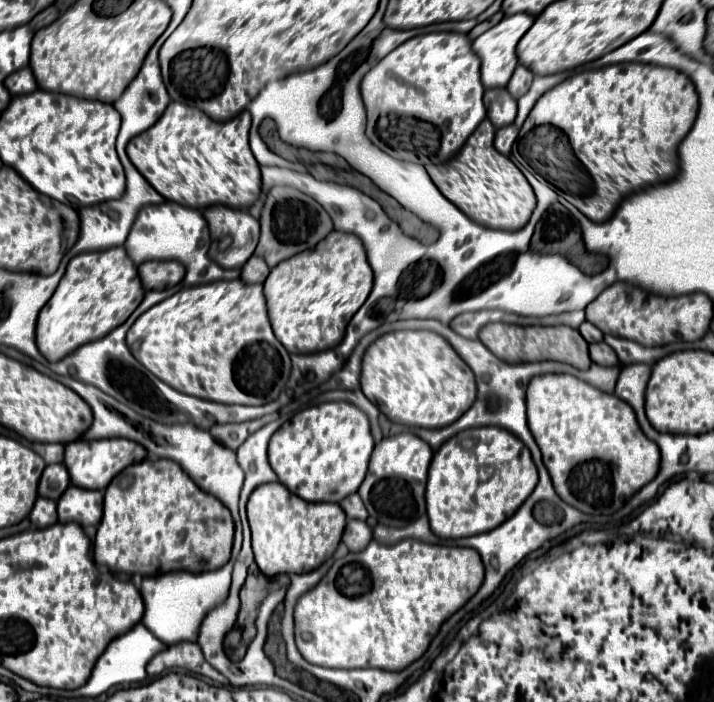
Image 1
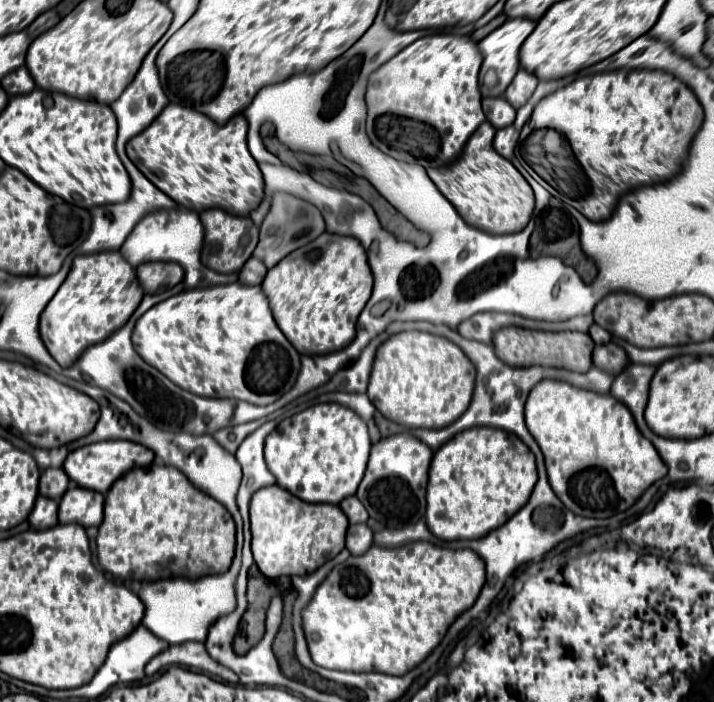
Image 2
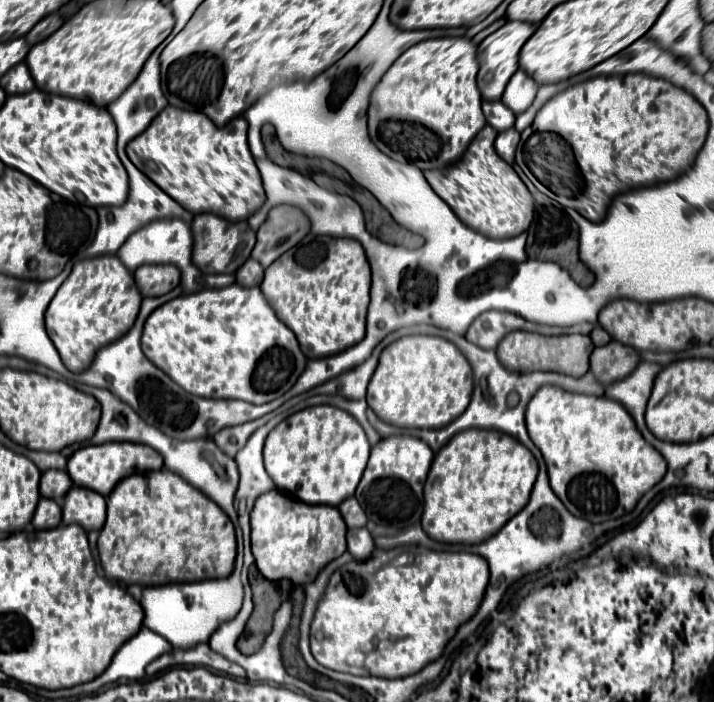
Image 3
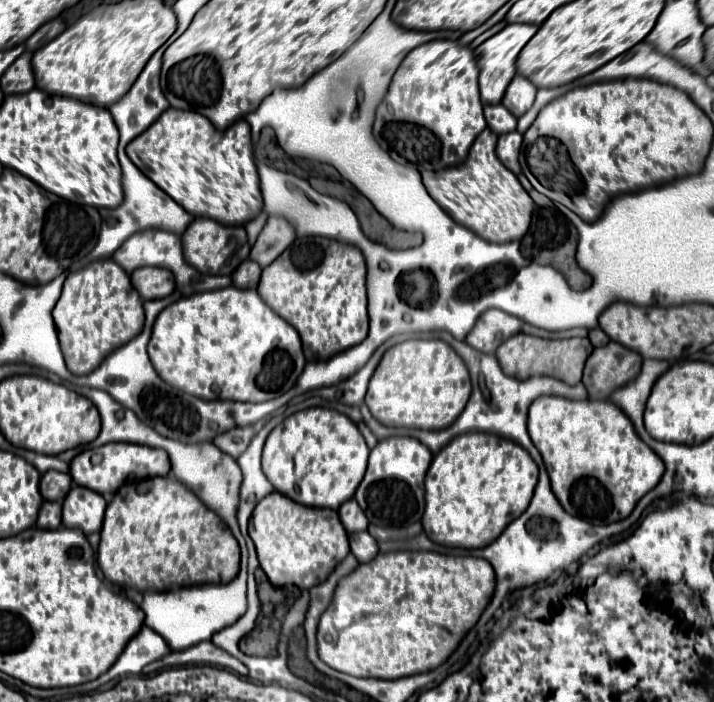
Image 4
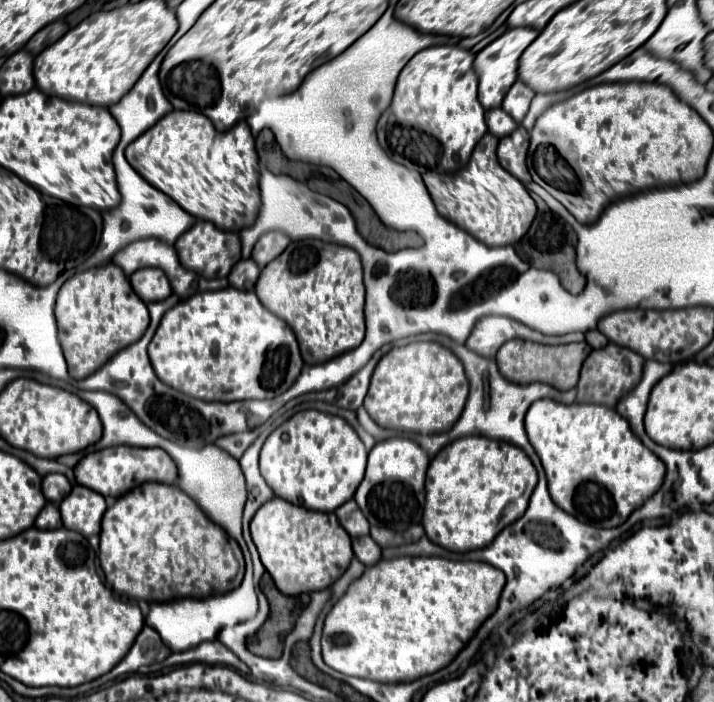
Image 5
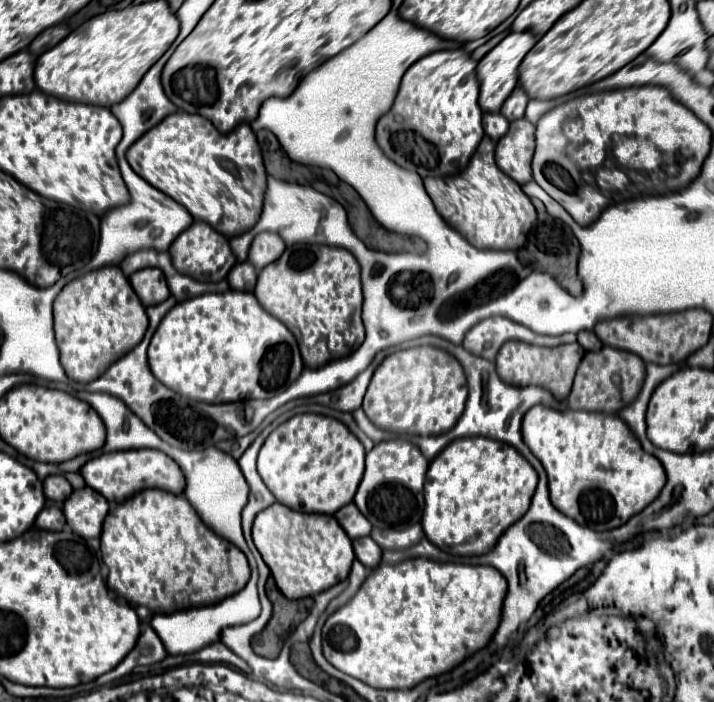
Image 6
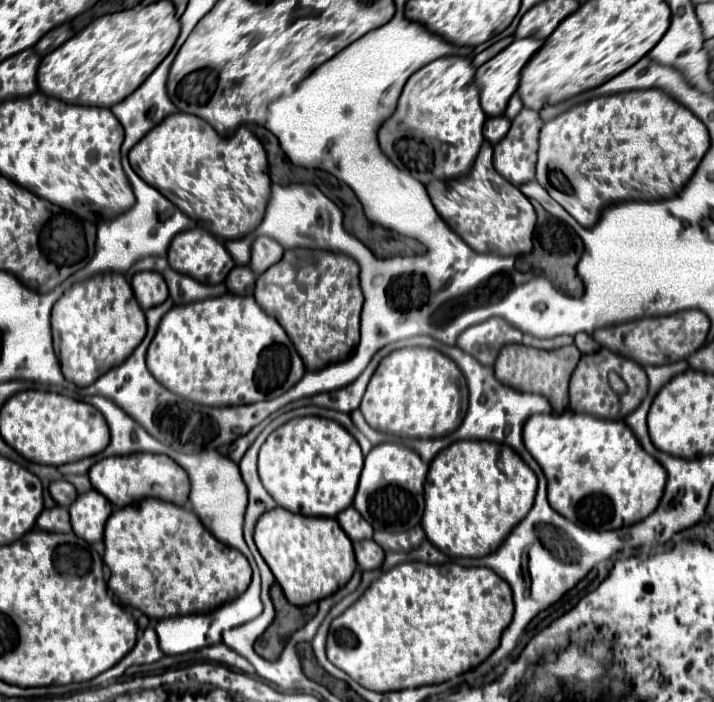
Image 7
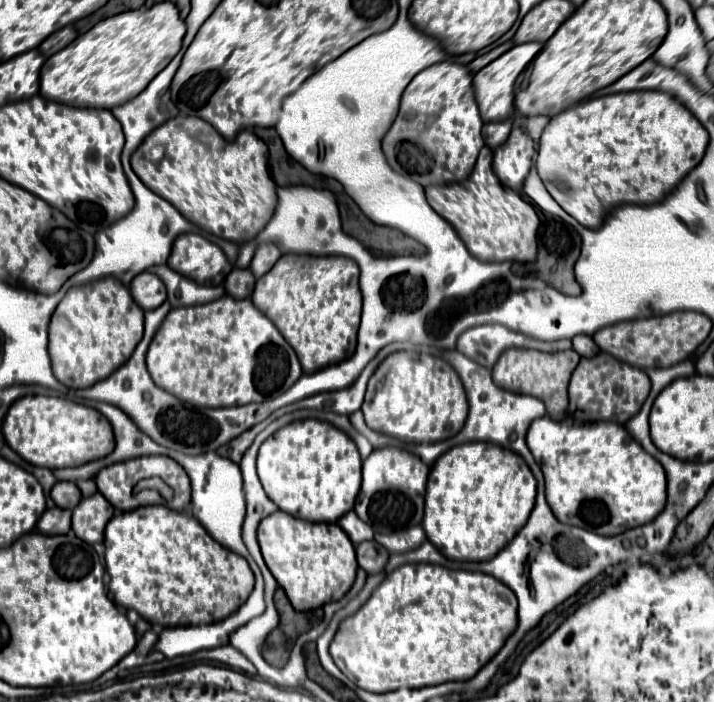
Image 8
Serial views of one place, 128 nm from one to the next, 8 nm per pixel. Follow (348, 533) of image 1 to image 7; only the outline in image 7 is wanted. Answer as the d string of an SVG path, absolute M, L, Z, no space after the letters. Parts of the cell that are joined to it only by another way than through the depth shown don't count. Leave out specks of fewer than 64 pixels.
M374 540L354 542L354 554L362 570L376 570L384 562L384 550Z

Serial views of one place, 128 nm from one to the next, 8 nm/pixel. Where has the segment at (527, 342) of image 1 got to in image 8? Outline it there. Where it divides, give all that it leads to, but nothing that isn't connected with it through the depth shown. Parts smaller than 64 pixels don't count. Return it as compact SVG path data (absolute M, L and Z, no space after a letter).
M516 348L516 350L506 350L500 356L496 366L492 368L492 376L500 388L540 398L546 404L546 414L552 420L562 420L568 408L568 382L578 362L580 362L580 356L574 350L546 354L538 350L518 350Z

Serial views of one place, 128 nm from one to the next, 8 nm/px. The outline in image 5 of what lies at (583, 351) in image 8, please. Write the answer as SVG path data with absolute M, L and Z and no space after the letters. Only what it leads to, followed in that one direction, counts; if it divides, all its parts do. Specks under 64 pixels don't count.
M590 330L590 332L586 332L586 342L588 342L594 350L598 350L598 348L602 348L602 346L608 344L606 336L602 336L602 332L598 332L598 330Z

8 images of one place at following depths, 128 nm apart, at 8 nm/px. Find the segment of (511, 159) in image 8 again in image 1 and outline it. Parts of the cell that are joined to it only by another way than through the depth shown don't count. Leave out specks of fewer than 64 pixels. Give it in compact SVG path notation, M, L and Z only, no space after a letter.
M510 124L510 126L506 126L506 128L498 128L498 130L496 130L496 138L494 138L496 150L498 150L500 154L508 156L510 150L512 150L512 144L514 144L514 140L516 140L516 136L518 136L518 128L514 128L514 124Z

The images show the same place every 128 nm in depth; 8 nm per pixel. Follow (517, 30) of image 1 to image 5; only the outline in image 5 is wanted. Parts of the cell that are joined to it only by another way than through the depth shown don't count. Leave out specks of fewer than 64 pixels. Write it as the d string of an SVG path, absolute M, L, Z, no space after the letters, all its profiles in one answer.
M510 28L500 38L496 38L492 44L488 44L482 52L478 52L478 56L474 60L474 70L476 70L478 80L480 80L478 98L486 110L498 108L502 104L506 92L516 82L518 58L536 40L536 36L538 36L538 30L532 30L532 28Z

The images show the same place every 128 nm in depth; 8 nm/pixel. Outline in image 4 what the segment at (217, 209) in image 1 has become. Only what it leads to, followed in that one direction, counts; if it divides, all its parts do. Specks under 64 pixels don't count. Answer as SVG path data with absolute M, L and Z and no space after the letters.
M196 218L188 230L182 234L184 260L200 270L202 274L224 274L230 276L240 262L244 262L250 254L250 246L246 240L244 226L224 226L210 218Z

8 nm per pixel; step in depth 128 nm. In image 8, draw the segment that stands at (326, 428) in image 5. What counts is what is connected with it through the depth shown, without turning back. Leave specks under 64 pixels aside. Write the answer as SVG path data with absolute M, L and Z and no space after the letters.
M296 420L272 434L258 452L258 476L268 498L286 514L306 522L336 522L354 508L362 458L356 444L322 420Z

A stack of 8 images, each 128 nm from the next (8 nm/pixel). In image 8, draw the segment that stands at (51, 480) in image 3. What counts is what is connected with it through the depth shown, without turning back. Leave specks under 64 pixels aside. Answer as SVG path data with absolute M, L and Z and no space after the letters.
M56 482L50 496L56 502L56 506L66 508L66 510L72 510L74 504L78 504L82 498L82 494L74 482Z

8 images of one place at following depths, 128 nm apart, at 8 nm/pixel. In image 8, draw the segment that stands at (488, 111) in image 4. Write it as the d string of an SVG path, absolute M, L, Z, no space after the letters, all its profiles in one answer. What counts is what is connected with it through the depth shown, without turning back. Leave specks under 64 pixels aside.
M512 120L506 122L490 122L484 126L484 142L488 148L498 148L506 142L506 136L512 130Z

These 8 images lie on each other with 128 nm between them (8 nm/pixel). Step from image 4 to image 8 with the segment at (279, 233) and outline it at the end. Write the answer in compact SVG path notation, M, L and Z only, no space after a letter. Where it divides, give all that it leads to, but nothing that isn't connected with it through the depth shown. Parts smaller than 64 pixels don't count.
M260 244L256 248L256 254L254 254L252 262L250 262L250 272L254 272L256 278L264 276L276 264L276 260L280 256L282 256L282 252L274 244Z

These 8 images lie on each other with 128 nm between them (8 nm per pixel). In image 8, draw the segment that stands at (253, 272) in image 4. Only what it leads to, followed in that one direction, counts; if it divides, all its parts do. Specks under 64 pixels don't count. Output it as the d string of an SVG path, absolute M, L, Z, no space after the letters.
M234 268L224 280L224 288L226 288L226 294L230 294L232 298L248 298L254 290L254 282L256 278L252 276L250 270Z

